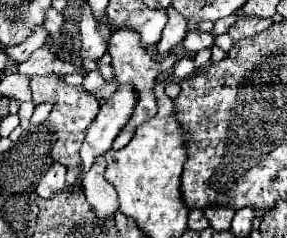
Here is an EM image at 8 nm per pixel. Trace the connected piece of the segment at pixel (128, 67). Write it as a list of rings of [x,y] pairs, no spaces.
[[[124,28],[122,32],[112,32],[112,38],[110,38],[110,42],[108,42],[108,52],[110,52],[110,56],[112,56],[112,68],[114,68],[114,72],[116,72],[116,82],[118,82],[118,84],[130,84],[130,86],[134,88],[136,96],[138,96],[136,108],[134,108],[134,112],[132,112],[132,118],[128,120],[128,124],[122,128],[122,132],[118,134],[118,138],[116,138],[114,144],[112,144],[114,150],[120,150],[120,148],[124,148],[124,146],[132,140],[136,128],[138,128],[142,122],[150,120],[150,118],[156,114],[156,96],[154,96],[154,90],[152,90],[152,88],[154,88],[154,82],[156,82],[156,76],[160,74],[160,68],[172,68],[177,61],[177,57],[171,53],[168,57],[164,58],[162,62],[156,62],[156,60],[154,60],[152,56],[148,56],[148,52],[140,46],[138,34],[136,34],[136,32],[130,32],[128,28]]]

